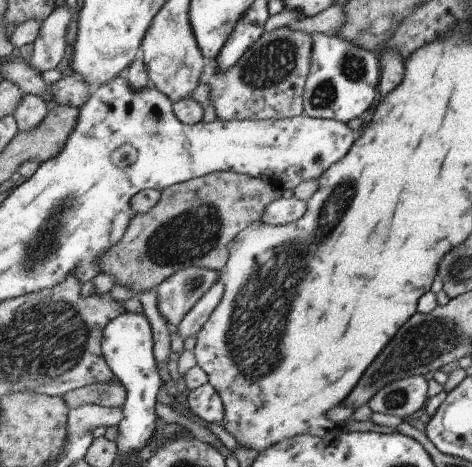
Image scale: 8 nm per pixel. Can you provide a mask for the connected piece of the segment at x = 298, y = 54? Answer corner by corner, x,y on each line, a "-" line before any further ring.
289,25
262,33
241,58
223,73
214,75
209,83
209,98
213,102
217,119
224,121
279,120
303,114
302,92
310,65
313,36
303,31
294,31

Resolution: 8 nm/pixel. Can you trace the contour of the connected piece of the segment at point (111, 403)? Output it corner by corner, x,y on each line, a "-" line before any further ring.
117,380
77,387
67,391
61,398
69,409
81,405
99,405
103,408
122,407
126,399
126,390

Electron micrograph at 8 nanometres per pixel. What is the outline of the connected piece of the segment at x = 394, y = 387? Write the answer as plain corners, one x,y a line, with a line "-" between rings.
422,375
397,379
378,389
367,406
372,412
390,414
401,420
425,404
427,387

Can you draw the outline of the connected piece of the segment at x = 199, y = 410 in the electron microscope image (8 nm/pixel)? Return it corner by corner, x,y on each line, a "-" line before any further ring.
208,383
186,393
188,410
197,414
203,422
219,424
224,415
221,399
217,391

